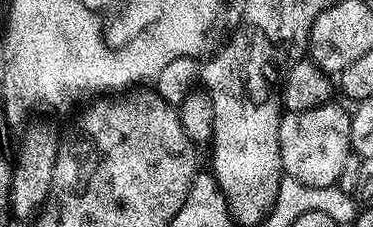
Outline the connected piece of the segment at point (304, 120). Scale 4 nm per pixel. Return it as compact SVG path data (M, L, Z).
M332 101L317 109L304 111L287 111L279 120L279 144L281 145L281 161L283 170L290 178L314 187L334 187L341 177L341 169L345 169L345 157L353 152L351 149L351 111L338 107Z

